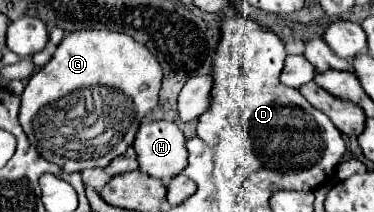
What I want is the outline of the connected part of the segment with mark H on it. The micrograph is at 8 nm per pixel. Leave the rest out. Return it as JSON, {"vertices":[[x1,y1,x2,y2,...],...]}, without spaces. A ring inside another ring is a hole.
{"vertices":[[143,122,133,148,137,152,139,170,149,176,171,180,187,166,185,136,175,122]]}

